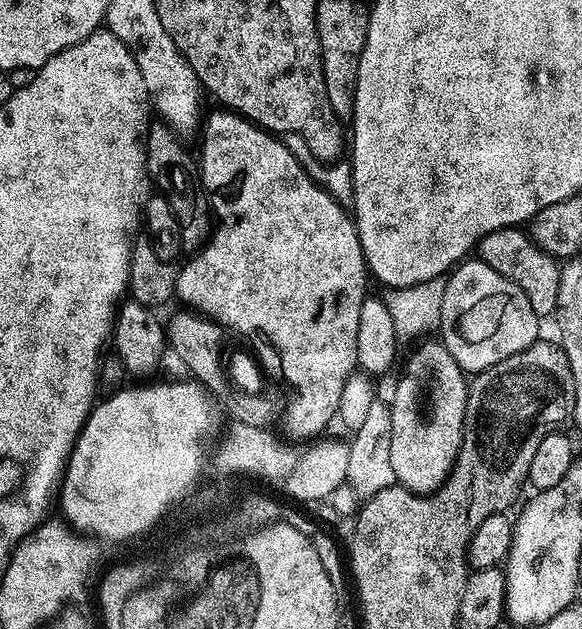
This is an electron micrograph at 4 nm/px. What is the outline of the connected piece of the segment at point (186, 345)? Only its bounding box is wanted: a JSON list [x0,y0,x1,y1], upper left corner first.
[164,308,288,429]

